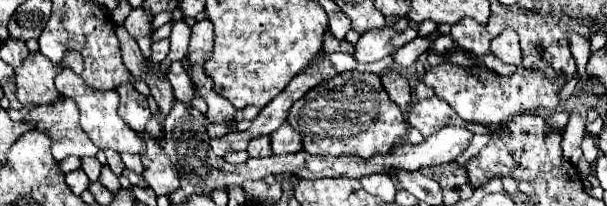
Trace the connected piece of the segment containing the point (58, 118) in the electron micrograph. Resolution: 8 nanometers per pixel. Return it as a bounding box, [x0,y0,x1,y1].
[25,96,99,162]

